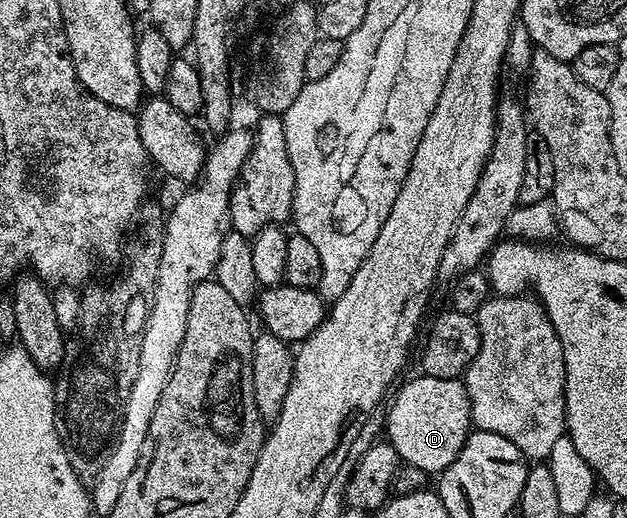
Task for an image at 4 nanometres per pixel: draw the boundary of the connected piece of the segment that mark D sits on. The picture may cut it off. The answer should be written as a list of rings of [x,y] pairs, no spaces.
[[[417,375],[398,389],[392,406],[386,412],[388,444],[394,447],[403,464],[421,468],[429,475],[443,473],[454,459],[458,459],[458,451],[462,451],[474,429],[470,399],[463,380]]]

